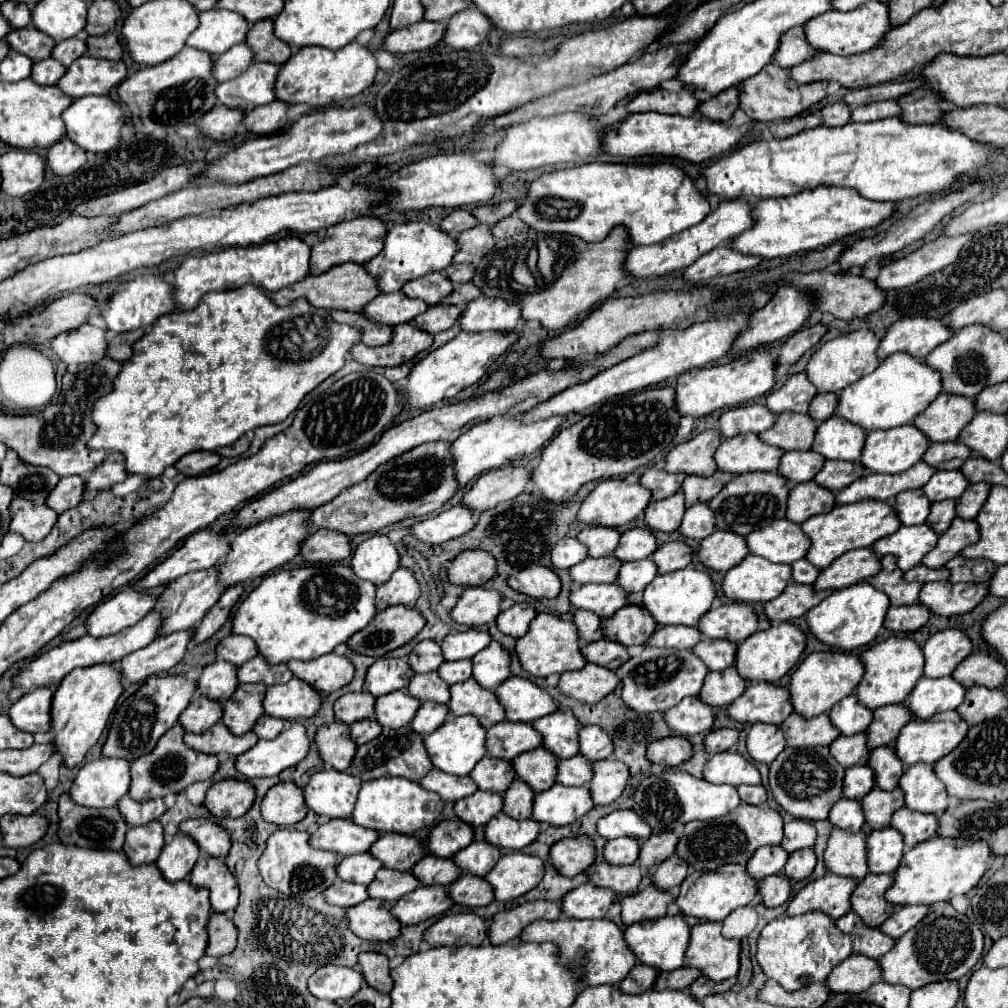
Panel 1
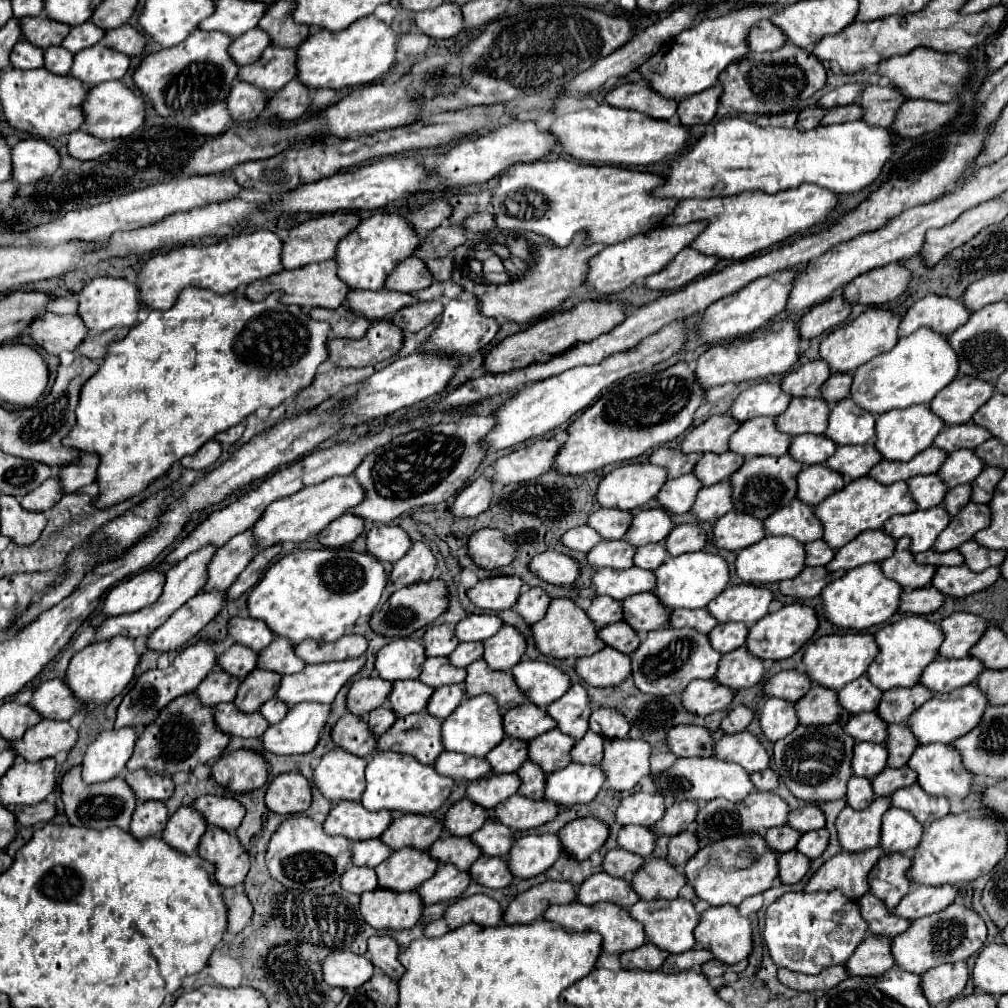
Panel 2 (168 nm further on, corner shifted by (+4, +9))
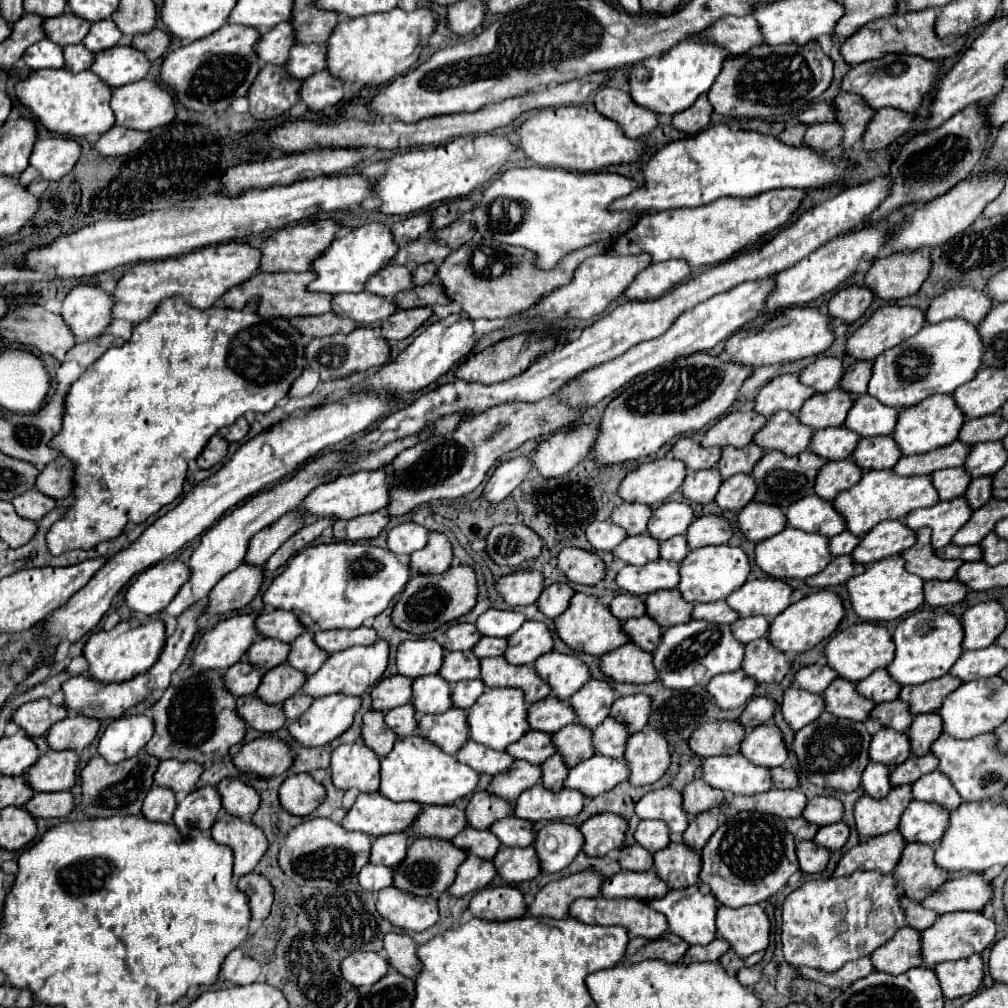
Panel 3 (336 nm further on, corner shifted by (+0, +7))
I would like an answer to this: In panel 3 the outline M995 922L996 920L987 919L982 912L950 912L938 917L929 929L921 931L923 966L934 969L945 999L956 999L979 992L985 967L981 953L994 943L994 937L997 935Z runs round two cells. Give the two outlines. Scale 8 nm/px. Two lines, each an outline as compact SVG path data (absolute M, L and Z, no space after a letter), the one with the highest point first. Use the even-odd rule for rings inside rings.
M961 911L944 913L929 929L922 932L923 966L934 968L942 961L950 961L981 954L988 945L994 943L996 920L987 919L982 912Z
M975 953L963 959L942 961L933 969L945 999L956 999L979 992L984 967L982 955Z

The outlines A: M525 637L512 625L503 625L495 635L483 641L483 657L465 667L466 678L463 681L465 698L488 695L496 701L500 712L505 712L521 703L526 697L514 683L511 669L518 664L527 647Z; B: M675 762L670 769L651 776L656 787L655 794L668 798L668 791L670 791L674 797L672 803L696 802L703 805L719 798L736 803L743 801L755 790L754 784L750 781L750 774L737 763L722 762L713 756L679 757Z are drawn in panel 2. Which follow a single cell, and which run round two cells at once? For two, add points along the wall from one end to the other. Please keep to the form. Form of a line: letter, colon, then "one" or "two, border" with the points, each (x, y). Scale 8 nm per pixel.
A: two, border (481, 657), (493, 670), (510, 672)
B: one

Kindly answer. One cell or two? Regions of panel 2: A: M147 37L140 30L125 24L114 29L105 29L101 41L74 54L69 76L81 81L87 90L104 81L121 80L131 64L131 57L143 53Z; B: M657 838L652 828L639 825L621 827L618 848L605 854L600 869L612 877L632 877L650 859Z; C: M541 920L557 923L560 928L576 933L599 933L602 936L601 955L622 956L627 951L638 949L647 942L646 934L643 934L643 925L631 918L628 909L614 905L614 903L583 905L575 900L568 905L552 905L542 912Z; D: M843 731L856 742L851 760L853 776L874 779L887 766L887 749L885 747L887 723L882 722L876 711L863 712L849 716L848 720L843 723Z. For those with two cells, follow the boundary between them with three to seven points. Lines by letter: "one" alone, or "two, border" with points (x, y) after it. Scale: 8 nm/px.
A: two, border (99, 43), (115, 50), (130, 57)
B: two, border (618, 848), (625, 848), (640, 854), (646, 860)
C: one
D: two, border (856, 743), (862, 741), (884, 743)

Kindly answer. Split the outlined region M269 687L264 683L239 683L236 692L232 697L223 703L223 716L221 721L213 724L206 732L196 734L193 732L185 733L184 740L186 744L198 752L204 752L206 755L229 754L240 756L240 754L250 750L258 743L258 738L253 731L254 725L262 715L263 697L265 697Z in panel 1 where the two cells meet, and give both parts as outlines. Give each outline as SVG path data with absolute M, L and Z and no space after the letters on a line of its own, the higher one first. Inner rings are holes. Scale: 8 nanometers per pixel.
M239 683L232 697L223 703L221 721L235 735L254 729L262 715L263 697L269 687L264 683Z
M219 721L204 733L185 733L184 740L190 748L204 752L206 755L229 754L238 757L254 747L259 739L253 730L235 735L224 725L224 722Z

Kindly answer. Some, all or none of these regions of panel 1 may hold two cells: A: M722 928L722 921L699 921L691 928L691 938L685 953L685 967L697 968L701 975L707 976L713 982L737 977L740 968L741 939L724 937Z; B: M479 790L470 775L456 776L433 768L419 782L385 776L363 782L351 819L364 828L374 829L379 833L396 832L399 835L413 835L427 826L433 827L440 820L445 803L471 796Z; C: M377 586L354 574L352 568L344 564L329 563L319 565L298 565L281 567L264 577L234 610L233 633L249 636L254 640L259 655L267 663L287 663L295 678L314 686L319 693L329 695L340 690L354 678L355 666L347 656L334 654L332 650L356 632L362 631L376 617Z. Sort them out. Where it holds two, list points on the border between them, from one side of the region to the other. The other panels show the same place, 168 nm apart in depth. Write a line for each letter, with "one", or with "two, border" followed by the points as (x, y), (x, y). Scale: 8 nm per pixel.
A: one
B: two, border (418, 783), (426, 790), (434, 791), (445, 802)
C: two, border (331, 652), (319, 655), (313, 659), (302, 660), (295, 658), (286, 662)

